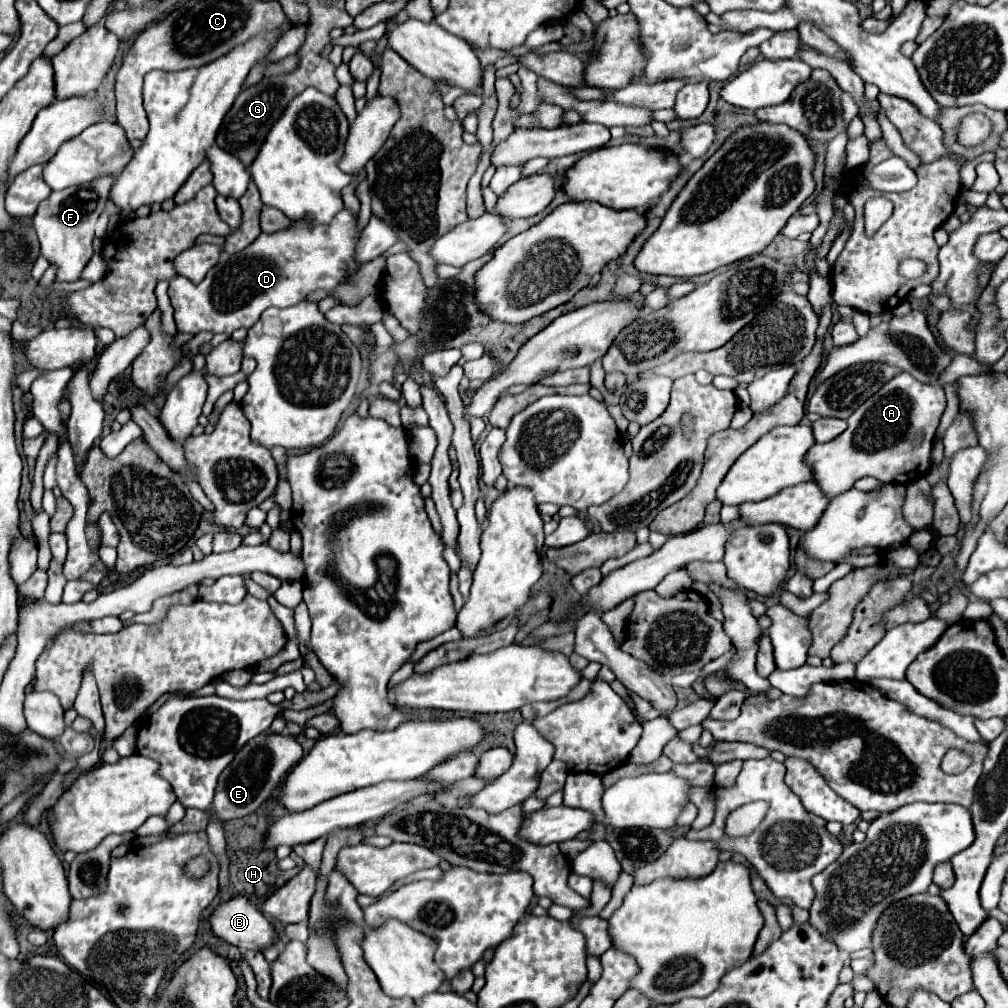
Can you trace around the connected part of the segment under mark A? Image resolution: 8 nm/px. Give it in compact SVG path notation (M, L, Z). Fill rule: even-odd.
M910 373L896 375L878 393L848 417L848 429L836 439L814 445L808 451L806 461L814 467L814 481L828 495L848 491L854 481L870 475L882 483L908 483L930 469L930 451L940 417L946 409L944 389L940 385L926 385L914 379ZM918 433L924 433L920 445L914 445Z

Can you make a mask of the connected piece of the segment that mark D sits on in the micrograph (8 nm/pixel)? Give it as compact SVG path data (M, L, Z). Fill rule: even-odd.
M342 209L332 223L328 225L314 225L310 217L292 223L292 227L276 231L276 233L262 233L252 245L248 245L238 255L222 257L200 283L190 283L186 277L176 277L170 281L170 301L174 307L174 319L180 333L196 335L200 331L212 333L232 333L240 327L252 327L264 309L268 307L292 307L306 299L312 291L324 289L332 297L336 287L348 279L348 275L356 273L356 245L358 245L360 229L358 229L358 215L348 209Z

